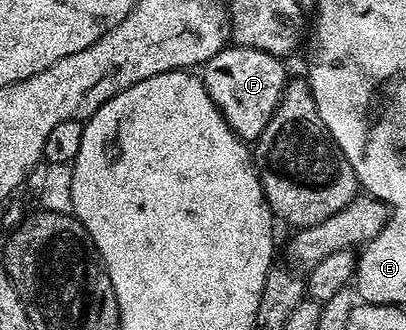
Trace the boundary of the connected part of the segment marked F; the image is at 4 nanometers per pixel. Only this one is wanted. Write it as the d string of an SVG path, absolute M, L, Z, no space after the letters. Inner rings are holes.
M226 44L211 59L207 59L199 76L207 87L207 95L223 115L223 119L240 135L246 143L256 142L257 137L267 127L273 109L279 107L279 99L287 84L286 62L267 51L255 47Z

